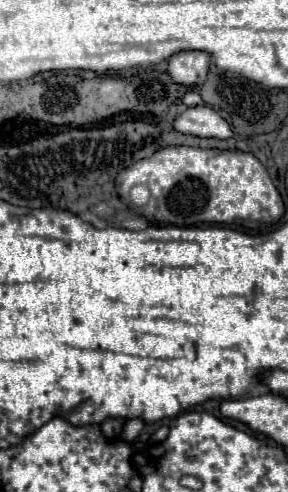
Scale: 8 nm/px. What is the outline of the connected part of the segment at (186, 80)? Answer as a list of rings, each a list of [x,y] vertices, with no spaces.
[[[181,51],[169,59],[167,73],[179,85],[201,85],[207,79],[211,57],[203,51]]]

